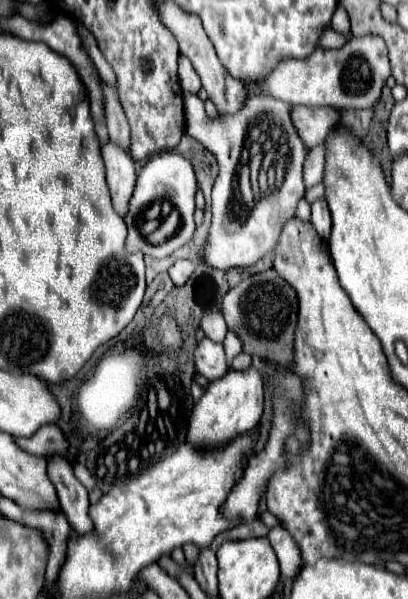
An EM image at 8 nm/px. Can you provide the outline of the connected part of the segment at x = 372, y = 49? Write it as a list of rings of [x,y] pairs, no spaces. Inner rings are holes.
[[[361,36],[349,40],[339,50],[315,50],[303,60],[281,60],[259,86],[259,92],[271,94],[291,106],[331,106],[343,108],[371,108],[391,76],[387,46],[379,36]]]

